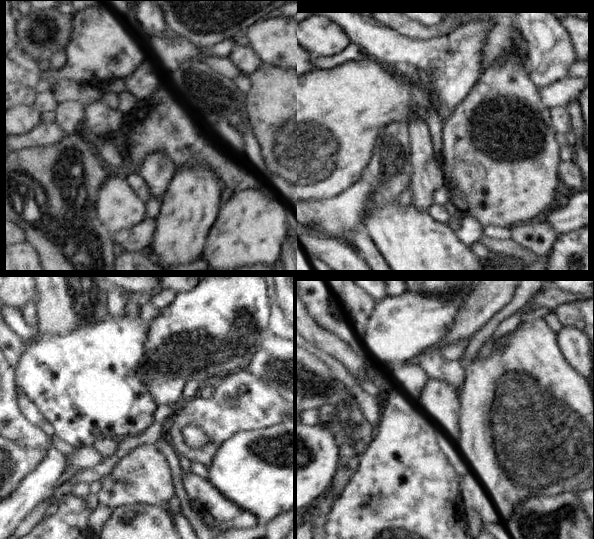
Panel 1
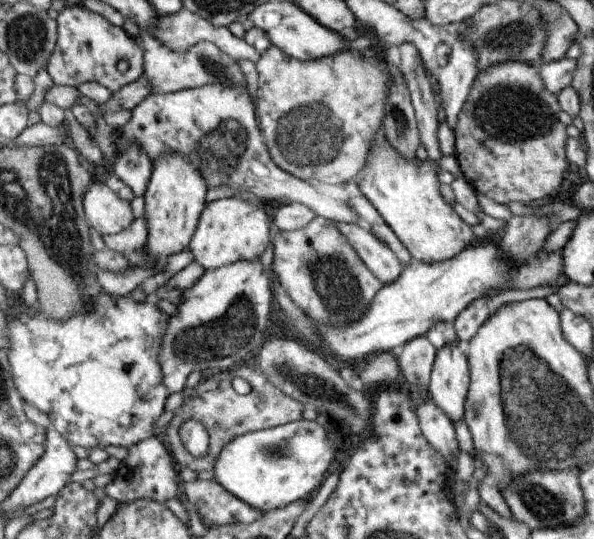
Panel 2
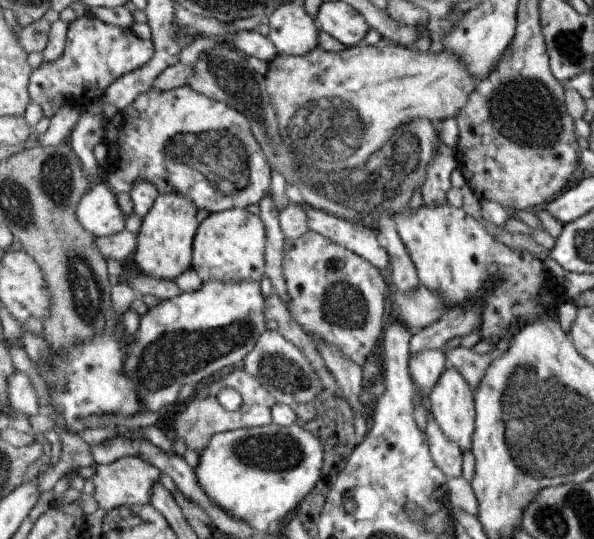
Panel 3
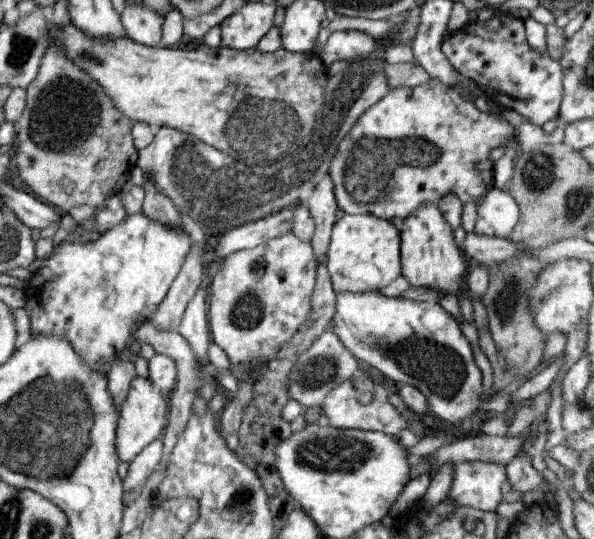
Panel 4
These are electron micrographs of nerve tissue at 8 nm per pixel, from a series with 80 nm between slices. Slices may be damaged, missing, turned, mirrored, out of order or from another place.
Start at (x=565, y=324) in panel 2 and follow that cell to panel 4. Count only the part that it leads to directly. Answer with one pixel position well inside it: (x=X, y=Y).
(x=1, y=346)

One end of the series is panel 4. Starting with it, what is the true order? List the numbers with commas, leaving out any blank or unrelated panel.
4, 3, 1, 2

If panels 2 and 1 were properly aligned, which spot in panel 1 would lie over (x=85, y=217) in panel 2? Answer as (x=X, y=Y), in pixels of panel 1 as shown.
(x=97, y=211)

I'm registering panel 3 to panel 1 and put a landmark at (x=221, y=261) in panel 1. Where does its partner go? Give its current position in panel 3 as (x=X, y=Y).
(x=210, y=266)

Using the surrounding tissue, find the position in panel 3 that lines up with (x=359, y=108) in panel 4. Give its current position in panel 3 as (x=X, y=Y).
(x=234, y=108)

